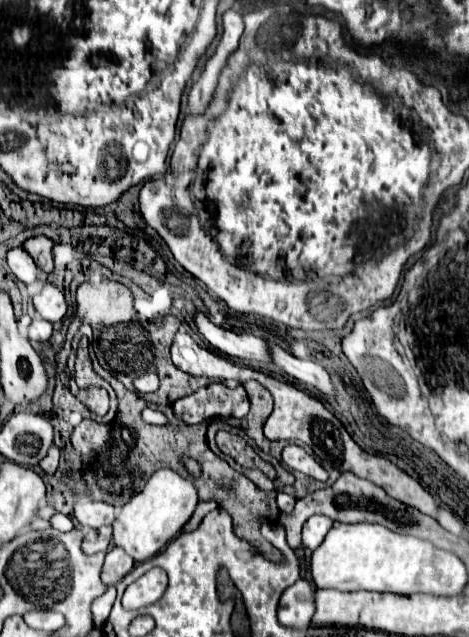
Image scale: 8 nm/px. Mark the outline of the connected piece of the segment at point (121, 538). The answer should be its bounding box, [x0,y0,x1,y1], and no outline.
[113,468,197,562]

